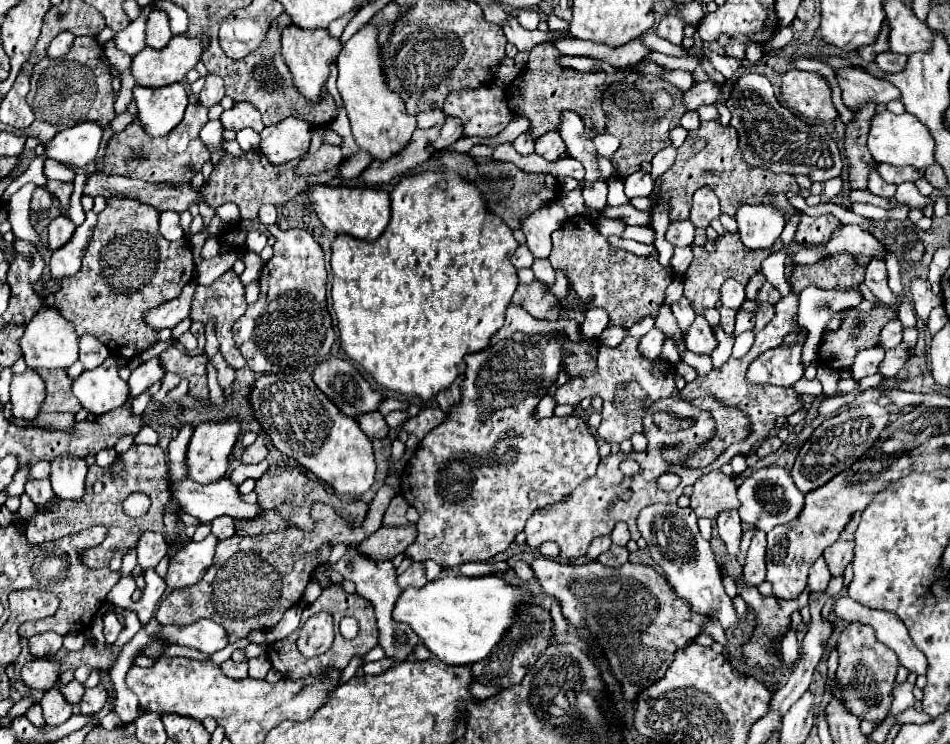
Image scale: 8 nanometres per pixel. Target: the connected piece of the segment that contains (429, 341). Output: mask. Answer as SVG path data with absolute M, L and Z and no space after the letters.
M423 172L419 176L403 178L395 190L391 192L391 222L385 228L385 232L375 242L363 242L347 234L339 234L333 242L333 256L331 256L331 268L333 268L333 286L331 286L331 298L333 298L333 310L337 314L337 326L339 326L339 340L345 354L361 364L377 384L383 388L391 388L399 394L407 396L419 396L421 400L433 398L437 392L447 390L451 382L463 374L465 370L465 354L481 352L489 346L491 336L497 334L505 322L505 308L511 302L515 288L517 288L517 268L511 264L511 256L517 250L515 238L511 228L495 214L489 214L483 198L479 196L479 190L467 182L459 180L459 176L439 176L439 172Z

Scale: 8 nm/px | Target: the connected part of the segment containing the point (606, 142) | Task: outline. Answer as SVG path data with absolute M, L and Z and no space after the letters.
M593 132L595 136L593 136L593 142L595 142L595 148L597 148L597 152L599 152L599 156L605 156L605 158L609 158L615 150L617 150L617 146L619 146L619 140L615 138L615 136L611 136L611 134L607 134L607 132Z

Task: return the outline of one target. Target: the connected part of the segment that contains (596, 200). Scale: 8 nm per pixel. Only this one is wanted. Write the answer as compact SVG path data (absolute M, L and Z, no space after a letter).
M593 182L589 186L583 188L583 200L585 200L585 206L591 208L591 210L603 210L607 206L605 202L607 198L607 184L605 182Z

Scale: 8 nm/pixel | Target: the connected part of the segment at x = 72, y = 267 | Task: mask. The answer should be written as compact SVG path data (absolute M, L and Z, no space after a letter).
M87 212L87 218L81 226L77 226L75 234L71 236L71 240L57 248L51 256L51 276L53 278L65 278L65 276L71 276L75 274L79 268L81 268L81 258L85 254L85 248L91 240L91 232L93 232L93 226L95 226L95 220L97 220L97 214L95 212Z

